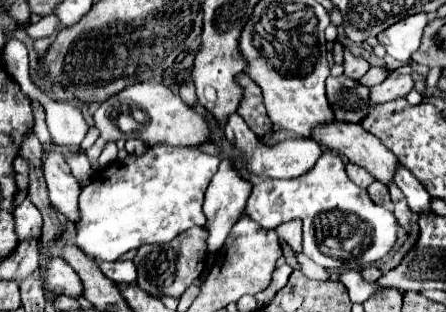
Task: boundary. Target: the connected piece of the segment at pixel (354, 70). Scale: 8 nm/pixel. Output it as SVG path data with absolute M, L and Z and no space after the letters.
M344 46L344 73L350 79L360 79L362 75L366 75L366 71L370 69L370 63L362 57L354 57L352 53Z

